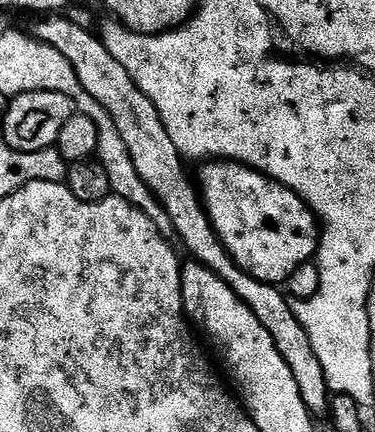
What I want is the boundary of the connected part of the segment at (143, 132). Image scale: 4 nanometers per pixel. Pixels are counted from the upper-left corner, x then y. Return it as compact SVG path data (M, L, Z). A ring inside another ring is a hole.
M46 16L35 24L32 29L33 37L39 42L46 42L60 56L72 64L72 72L76 72L76 80L80 80L84 92L92 96L112 116L112 124L116 124L116 132L124 139L124 145L128 148L128 156L132 156L132 164L136 164L136 172L140 172L140 178L144 184L154 193L154 199L162 205L164 212L172 216L174 233L177 241L182 241L186 245L189 257L193 261L208 267L268 328L268 336L276 344L280 356L284 356L284 364L292 368L292 376L296 376L296 388L300 388L300 400L308 408L311 416L329 415L330 399L332 397L328 388L328 380L324 380L324 367L320 360L316 360L316 352L312 352L312 344L308 340L308 332L296 320L296 312L291 299L277 285L269 282L261 282L246 274L234 262L234 258L220 240L220 236L214 230L212 220L206 211L206 205L202 203L202 196L199 187L190 179L190 174L186 171L187 163L181 154L178 153L176 144L172 144L172 136L168 136L168 128L160 120L160 112L156 112L156 104L136 88L132 76L128 76L127 70L117 62L112 52L104 48L101 37L90 30L85 30L78 22L69 22L66 16Z

